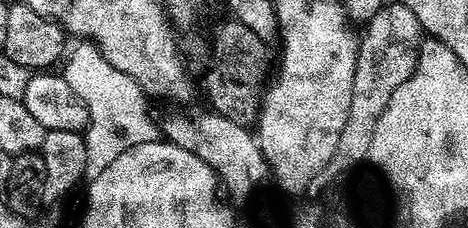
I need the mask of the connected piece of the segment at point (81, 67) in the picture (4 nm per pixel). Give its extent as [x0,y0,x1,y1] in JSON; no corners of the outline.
[62,41,158,182]

